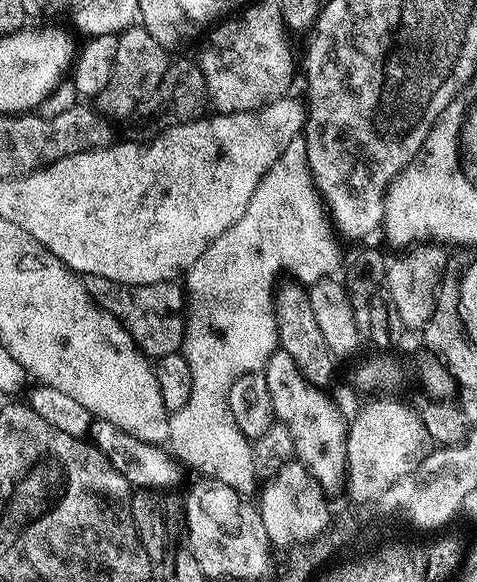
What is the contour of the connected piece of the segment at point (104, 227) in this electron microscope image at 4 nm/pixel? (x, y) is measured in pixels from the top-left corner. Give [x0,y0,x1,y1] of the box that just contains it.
[63,118,283,284]

